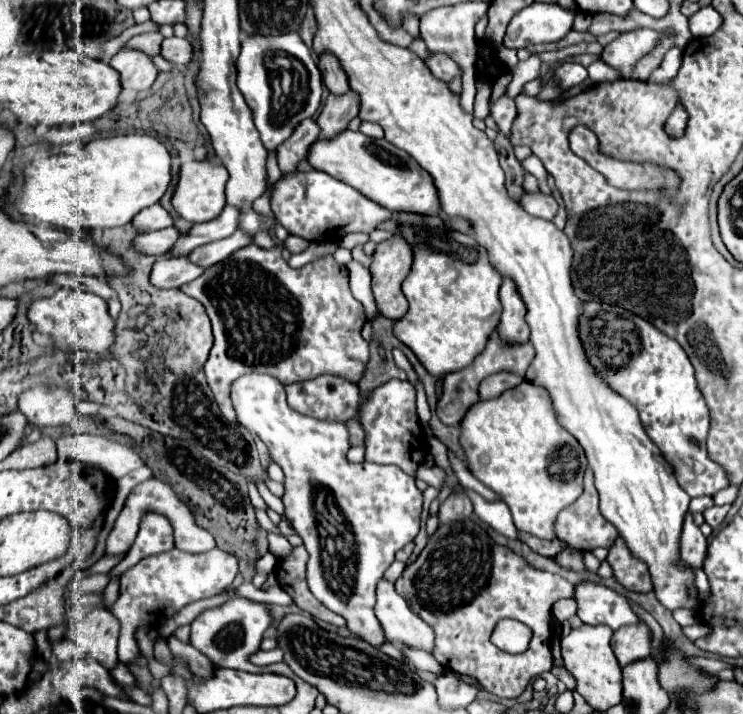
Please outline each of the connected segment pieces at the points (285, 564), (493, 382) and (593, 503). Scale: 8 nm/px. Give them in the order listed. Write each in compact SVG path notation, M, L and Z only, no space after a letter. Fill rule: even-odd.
M294 546L290 550L290 556L278 560L276 562L276 576L278 576L280 586L290 594L290 598L294 600L294 604L300 610L304 610L304 612L312 614L314 618L320 618L320 620L324 620L328 624L344 626L346 622L338 614L324 608L318 600L314 600L312 592L308 590L308 584L306 584L306 560L308 560L308 554L306 554L304 546Z
M512 372L492 374L492 376L488 376L488 378L480 384L480 398L482 398L482 400L496 398L496 396L500 396L504 390L514 388L514 386L518 386L518 384L522 384L522 382L524 382L524 378L518 376L518 374L512 374Z
M592 470L584 474L584 492L568 508L560 512L554 524L554 532L560 540L578 550L610 548L618 538L618 530L604 520L598 510L598 492L594 488Z

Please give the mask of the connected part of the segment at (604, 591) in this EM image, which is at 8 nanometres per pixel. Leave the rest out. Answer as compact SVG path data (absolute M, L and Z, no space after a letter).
M582 580L574 586L574 600L578 604L578 618L584 624L606 624L612 630L618 630L624 624L638 622L630 608L630 600L608 586Z

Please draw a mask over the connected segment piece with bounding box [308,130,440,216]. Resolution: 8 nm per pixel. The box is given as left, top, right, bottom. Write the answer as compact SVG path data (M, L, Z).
M346 130L332 140L316 140L310 148L308 162L316 170L322 170L336 180L350 184L390 212L416 212L426 216L440 214L440 200L436 196L432 176L428 176L428 172L424 172L424 168L420 168L410 154L386 140L372 140L362 132Z

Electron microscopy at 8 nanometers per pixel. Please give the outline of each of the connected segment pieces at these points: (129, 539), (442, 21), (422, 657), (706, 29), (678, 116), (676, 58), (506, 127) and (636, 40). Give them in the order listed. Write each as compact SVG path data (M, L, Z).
M150 478L142 484L138 484L126 498L126 504L120 512L120 516L116 518L108 538L106 538L106 550L104 554L106 556L118 556L118 554L126 554L130 550L130 546L134 544L134 538L138 534L138 528L140 528L140 522L142 522L142 516L148 514L148 512L156 512L156 514L162 514L170 520L172 528L174 528L174 542L175 547L178 550L184 552L206 552L206 550L212 550L216 544L214 544L214 538L212 534L208 534L208 530L200 528L192 516L192 512L188 510L188 506L174 494L174 490L166 484L166 482L160 482L156 478Z
M464 2L464 4L454 4L454 6L444 6L444 8L436 8L432 12L426 12L424 16L420 16L420 38L426 42L430 52L446 52L448 56L452 56L462 72L464 72L464 92L460 96L460 106L464 108L464 112L472 114L472 106L474 106L474 96L476 96L476 70L474 70L474 62L476 62L476 38L474 38L474 26L480 20L480 16L484 16L488 10L488 2Z
M403 645L401 650L404 652L412 666L418 670L430 671L436 675L443 672L444 667L442 667L432 654L422 650L411 648Z
M706 6L690 18L690 32L696 38L707 37L712 35L716 28L720 28L720 24L722 24L722 16L712 6Z
M678 104L665 123L665 131L672 137L679 138L684 134L688 114L685 108Z
M673 47L668 50L660 67L648 78L648 82L658 82L658 84L668 84L668 82L672 82L681 66L682 58L683 51L678 47Z
M502 94L498 100L494 100L494 102L490 100L488 106L490 106L490 114L492 114L494 122L498 124L500 132L510 138L510 128L512 128L512 122L514 122L516 114L518 114L514 100L508 98L506 94Z
M650 28L624 32L604 48L602 60L618 70L622 78L630 78L636 62L644 58L650 50L654 50L660 44L662 36L666 36L666 32L656 32Z

